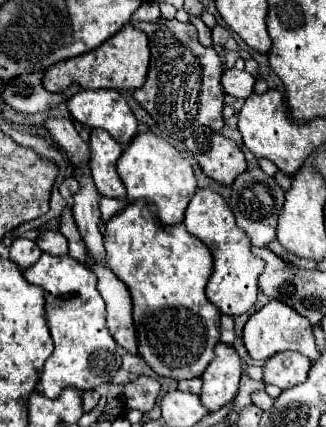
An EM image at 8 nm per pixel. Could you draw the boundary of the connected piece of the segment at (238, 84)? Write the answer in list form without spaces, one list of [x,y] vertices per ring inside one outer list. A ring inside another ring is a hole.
[[[224,70],[220,86],[232,98],[248,98],[254,92],[254,78],[246,70]]]

